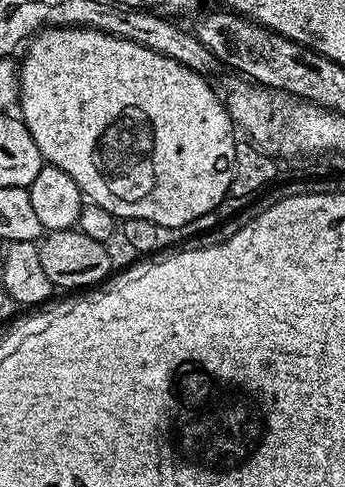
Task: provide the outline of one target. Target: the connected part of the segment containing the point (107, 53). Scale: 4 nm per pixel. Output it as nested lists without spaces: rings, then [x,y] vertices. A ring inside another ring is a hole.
[[[45,27],[35,34],[27,42],[26,50],[28,54],[21,60],[18,65],[18,76],[20,78],[20,95],[18,98],[18,113],[22,118],[24,125],[30,131],[30,135],[34,139],[34,143],[38,143],[38,151],[44,156],[45,162],[54,167],[58,167],[62,171],[66,171],[66,175],[70,175],[70,179],[74,179],[74,183],[78,183],[81,194],[91,204],[102,207],[106,211],[110,211],[118,219],[133,217],[134,219],[150,219],[150,223],[158,223],[162,227],[182,227],[186,223],[194,223],[194,219],[198,219],[207,213],[215,213],[220,209],[219,205],[223,203],[224,196],[229,196],[232,188],[232,176],[234,175],[234,163],[236,162],[236,142],[238,140],[237,130],[232,124],[230,115],[226,111],[226,107],[220,102],[219,92],[215,88],[208,86],[209,78],[202,73],[195,73],[190,67],[186,67],[182,63],[178,63],[174,59],[170,59],[166,55],[158,55],[158,51],[150,51],[150,47],[142,47],[138,43],[132,43],[130,39],[122,39],[115,37],[109,33],[103,33],[97,29],[77,29],[75,27]]]

